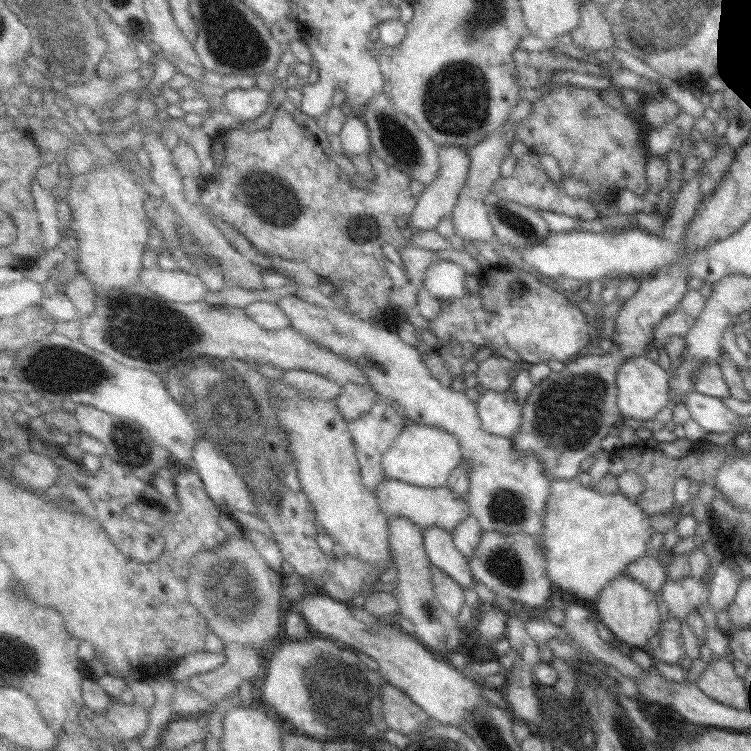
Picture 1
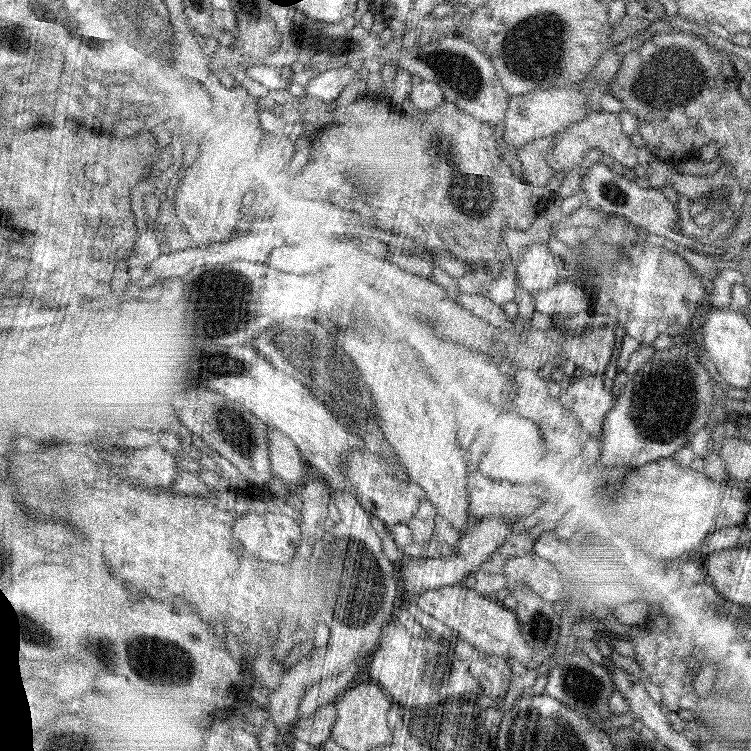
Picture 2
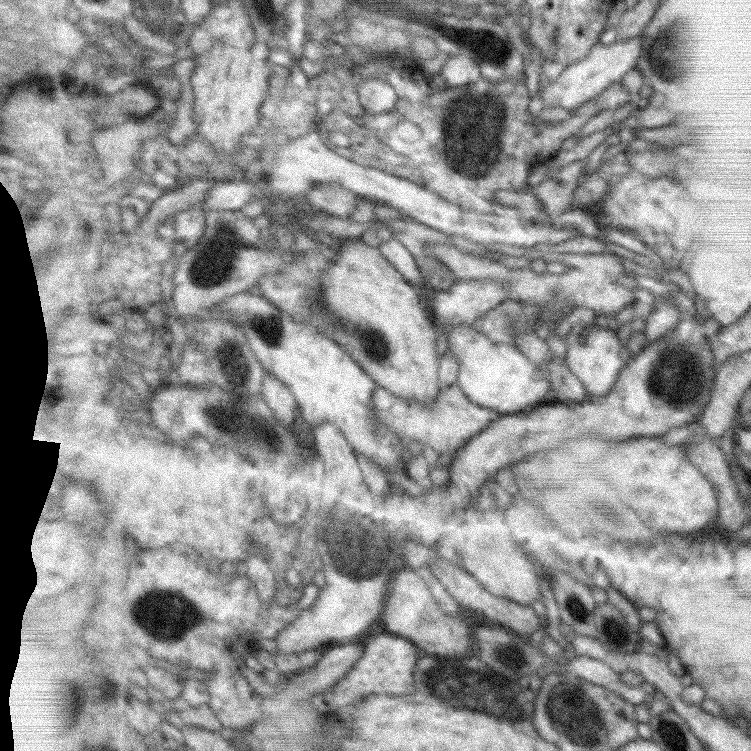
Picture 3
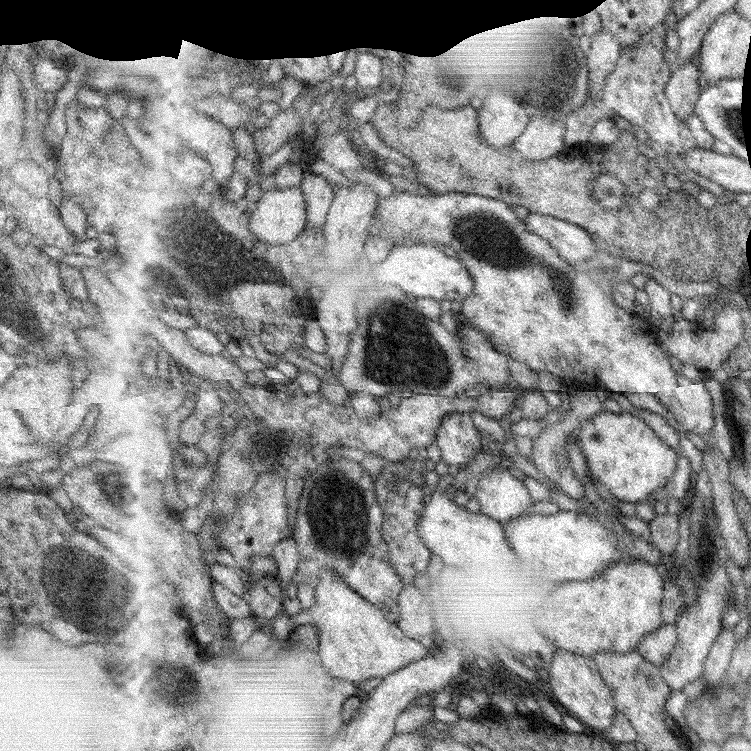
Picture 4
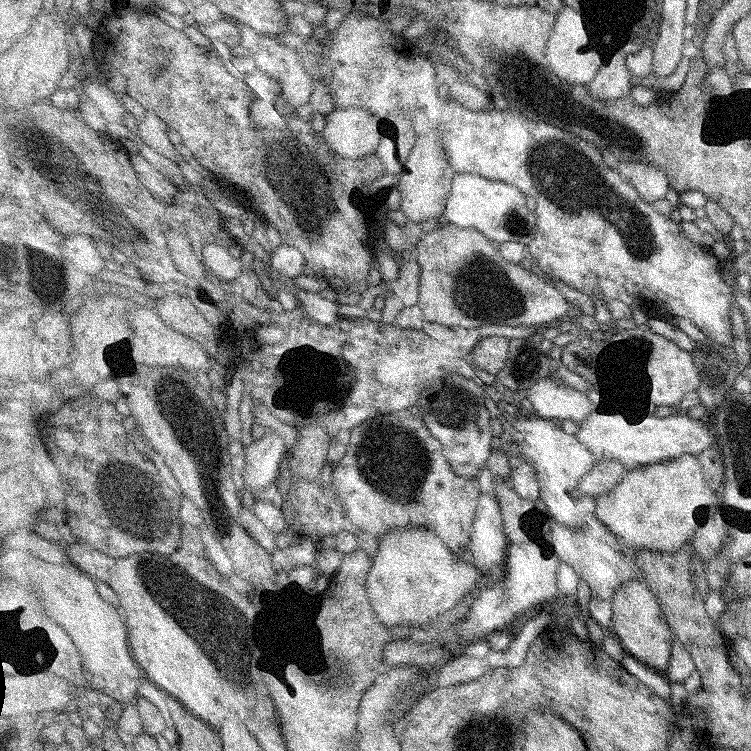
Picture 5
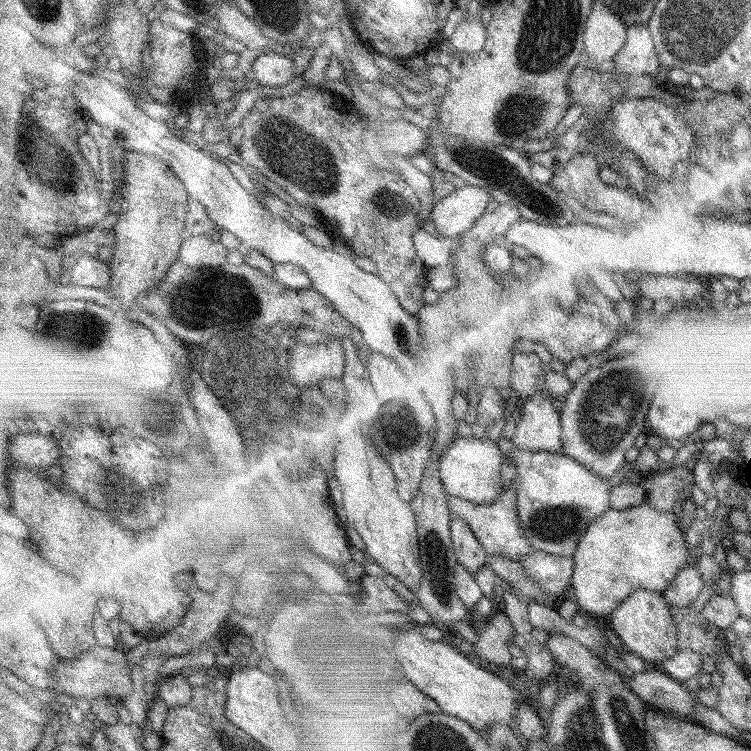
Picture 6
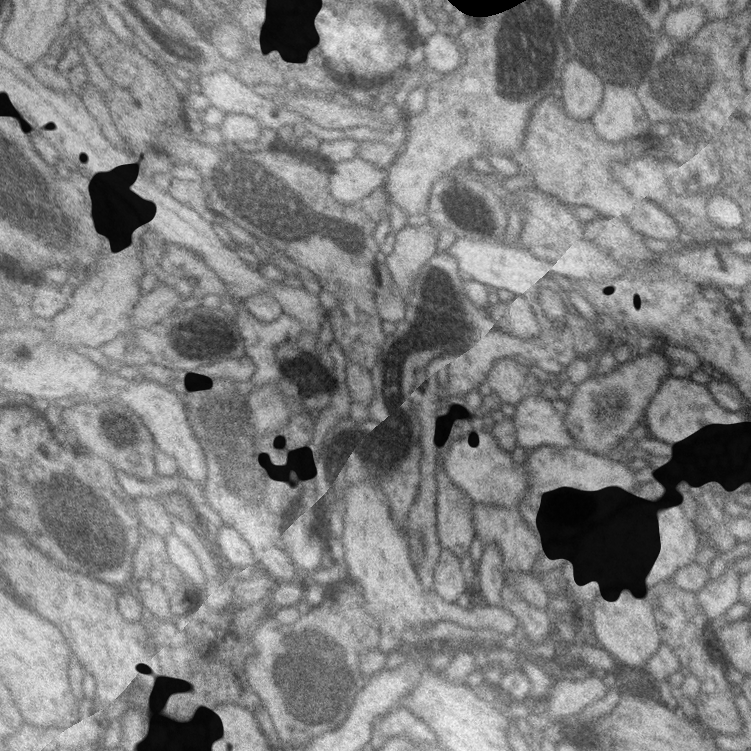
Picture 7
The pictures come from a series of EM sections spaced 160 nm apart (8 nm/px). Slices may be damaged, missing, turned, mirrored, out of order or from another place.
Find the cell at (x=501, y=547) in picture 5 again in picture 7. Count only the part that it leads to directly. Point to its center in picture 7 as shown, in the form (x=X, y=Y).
(x=450, y=580)

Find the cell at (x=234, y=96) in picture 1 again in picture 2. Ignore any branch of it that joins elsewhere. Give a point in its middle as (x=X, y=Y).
(x=328, y=85)

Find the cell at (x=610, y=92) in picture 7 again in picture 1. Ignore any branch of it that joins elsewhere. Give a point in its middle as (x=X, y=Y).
(x=594, y=34)

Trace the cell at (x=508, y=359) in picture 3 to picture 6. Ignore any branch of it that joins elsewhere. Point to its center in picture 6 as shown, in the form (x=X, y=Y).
(x=475, y=471)

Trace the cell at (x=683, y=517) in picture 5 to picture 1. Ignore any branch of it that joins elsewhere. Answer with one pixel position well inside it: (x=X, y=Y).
(x=586, y=540)

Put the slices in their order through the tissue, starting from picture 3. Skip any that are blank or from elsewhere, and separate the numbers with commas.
3, 2, 1, 6, 7, 4, 5

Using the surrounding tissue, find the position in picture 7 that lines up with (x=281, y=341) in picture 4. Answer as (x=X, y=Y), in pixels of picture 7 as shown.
(x=337, y=299)

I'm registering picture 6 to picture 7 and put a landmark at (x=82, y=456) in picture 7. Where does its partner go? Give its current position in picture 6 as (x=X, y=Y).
(x=126, y=435)

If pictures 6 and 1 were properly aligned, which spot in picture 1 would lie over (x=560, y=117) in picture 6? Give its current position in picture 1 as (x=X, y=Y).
(x=495, y=107)

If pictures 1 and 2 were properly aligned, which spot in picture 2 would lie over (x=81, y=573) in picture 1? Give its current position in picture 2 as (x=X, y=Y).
(x=211, y=576)

